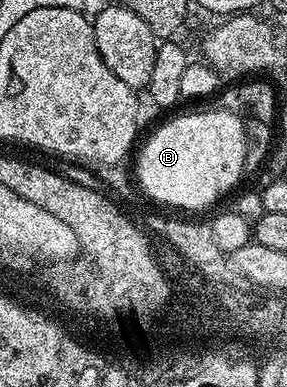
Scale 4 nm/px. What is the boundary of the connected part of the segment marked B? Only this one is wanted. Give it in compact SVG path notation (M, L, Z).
M193 111L190 115L177 115L169 119L145 144L142 142L141 156L137 159L135 179L157 203L166 203L169 207L186 207L197 211L200 207L209 207L220 195L225 195L245 171L245 119L229 111Z

